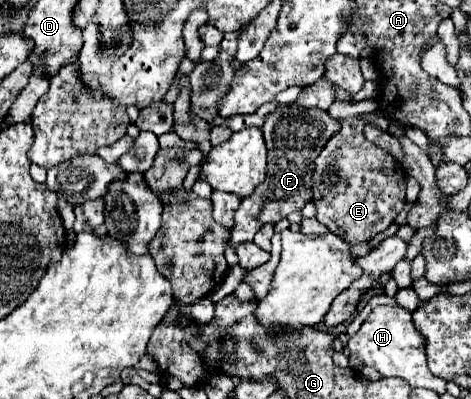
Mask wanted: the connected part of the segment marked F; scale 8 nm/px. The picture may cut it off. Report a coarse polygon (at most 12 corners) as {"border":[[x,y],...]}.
{"border":[[325,109],[265,117],[267,177],[235,213],[253,241],[313,199],[315,159],[341,129]]}

